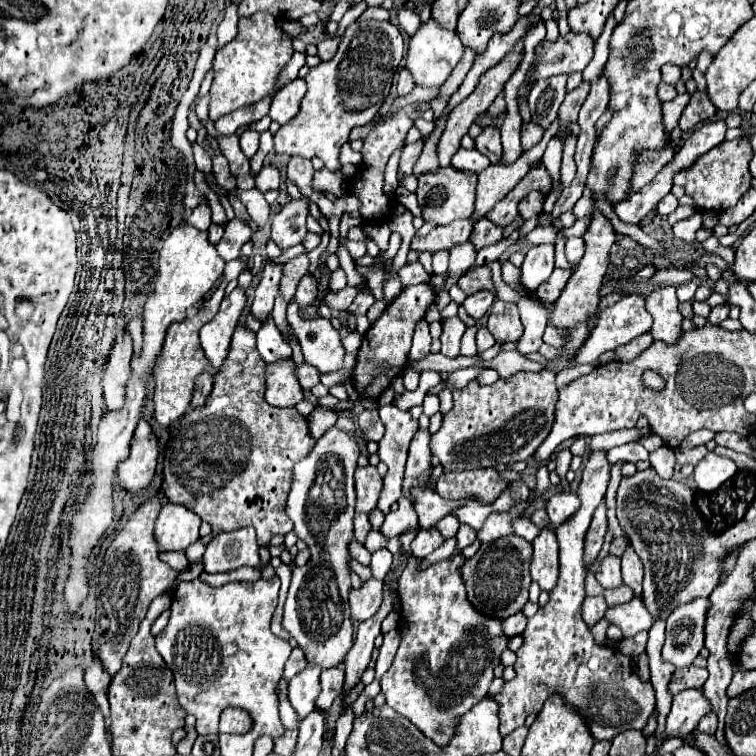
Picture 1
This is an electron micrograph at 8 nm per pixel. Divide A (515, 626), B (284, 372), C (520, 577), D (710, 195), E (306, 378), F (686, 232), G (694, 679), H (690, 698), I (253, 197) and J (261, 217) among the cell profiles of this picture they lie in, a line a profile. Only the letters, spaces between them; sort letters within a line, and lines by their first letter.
A
B
C
D
E
F
G
H
I J

